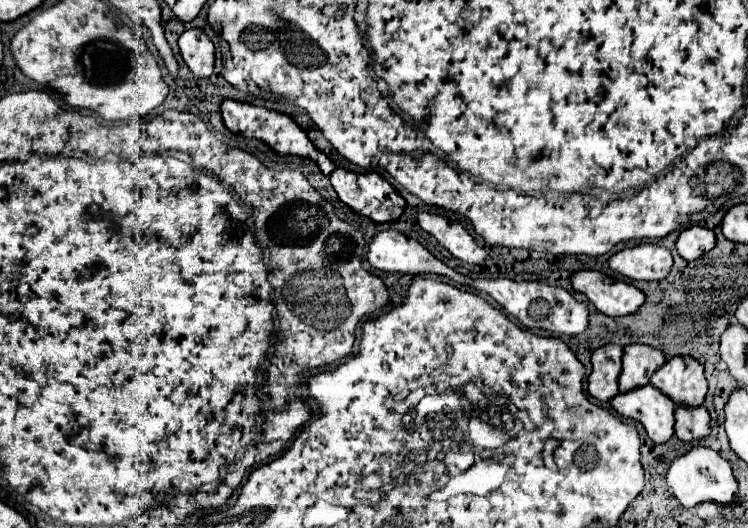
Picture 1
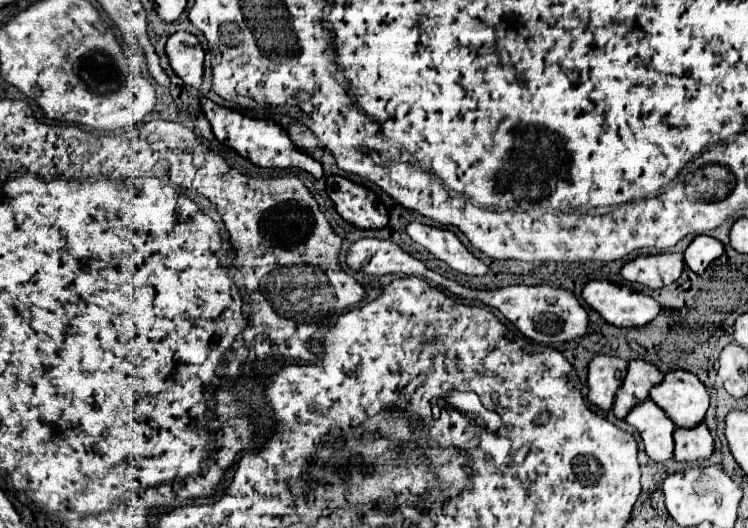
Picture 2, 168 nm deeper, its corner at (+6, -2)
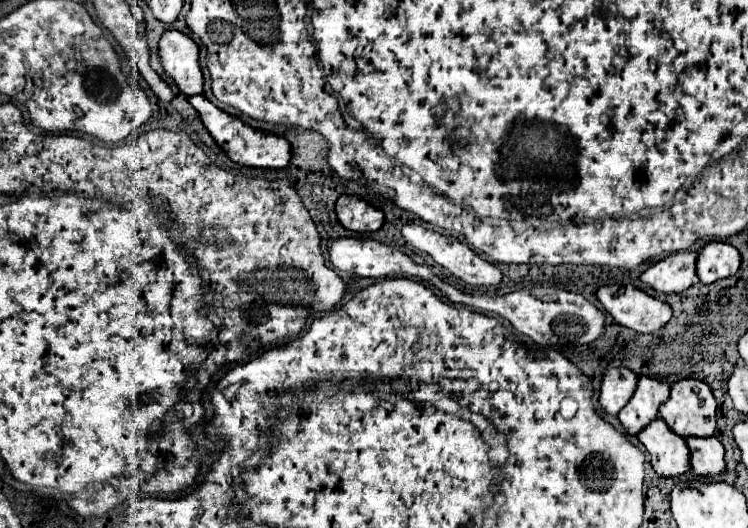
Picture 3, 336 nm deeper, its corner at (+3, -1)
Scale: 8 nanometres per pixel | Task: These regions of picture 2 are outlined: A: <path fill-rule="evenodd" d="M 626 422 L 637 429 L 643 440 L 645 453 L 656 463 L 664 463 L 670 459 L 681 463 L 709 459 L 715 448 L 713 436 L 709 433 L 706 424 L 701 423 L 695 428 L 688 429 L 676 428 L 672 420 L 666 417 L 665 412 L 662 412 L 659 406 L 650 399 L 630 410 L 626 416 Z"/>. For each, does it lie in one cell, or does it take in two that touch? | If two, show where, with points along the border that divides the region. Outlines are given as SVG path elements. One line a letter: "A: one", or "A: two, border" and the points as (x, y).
A: two, border (676, 428), (672, 433), (674, 458)

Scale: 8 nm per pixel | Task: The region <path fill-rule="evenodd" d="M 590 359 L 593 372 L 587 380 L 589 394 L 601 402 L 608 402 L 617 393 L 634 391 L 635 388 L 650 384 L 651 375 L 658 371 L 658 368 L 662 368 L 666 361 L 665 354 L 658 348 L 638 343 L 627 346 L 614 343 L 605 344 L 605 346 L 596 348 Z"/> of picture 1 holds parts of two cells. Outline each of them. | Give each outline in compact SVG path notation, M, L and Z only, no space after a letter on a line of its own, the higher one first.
M609 343L592 353L593 372L587 382L589 394L598 401L608 402L619 393L618 378L622 372L623 351L624 346Z
M635 343L624 346L622 372L618 378L619 393L650 384L651 375L662 368L665 361L665 354L651 345Z

